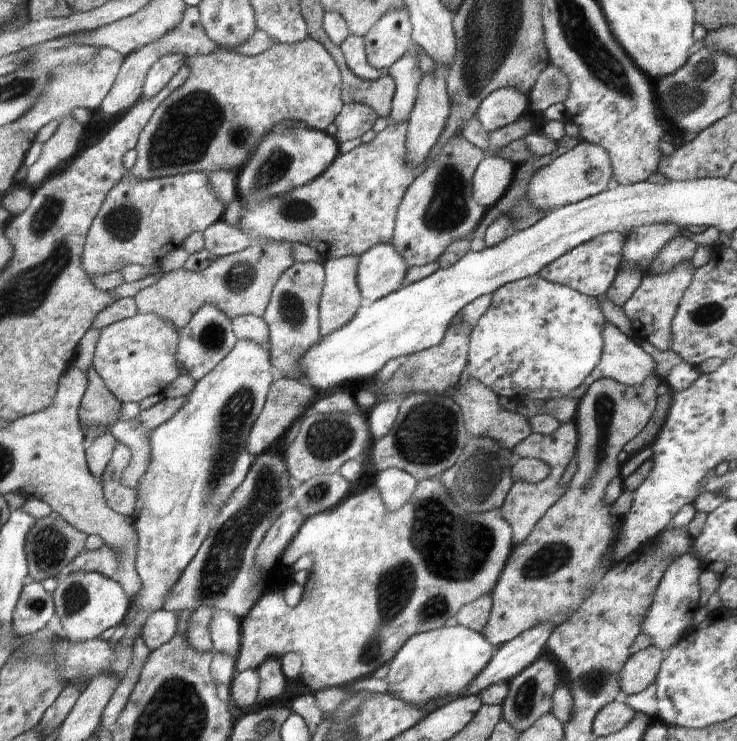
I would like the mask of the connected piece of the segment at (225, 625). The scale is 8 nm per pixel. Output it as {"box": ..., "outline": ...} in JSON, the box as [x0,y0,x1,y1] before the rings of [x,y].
{"box":[210,612,242,658],"outline":[[[220,612],[210,624],[213,652],[237,658],[242,648],[241,621],[229,613]]]}

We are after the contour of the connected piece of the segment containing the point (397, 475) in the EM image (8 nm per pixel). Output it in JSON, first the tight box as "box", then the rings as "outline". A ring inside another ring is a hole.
{"box":[374,468,417,510],"outline":[[[396,468],[376,471],[374,476],[375,486],[388,510],[400,509],[413,496],[416,489],[417,481],[408,472]]]}

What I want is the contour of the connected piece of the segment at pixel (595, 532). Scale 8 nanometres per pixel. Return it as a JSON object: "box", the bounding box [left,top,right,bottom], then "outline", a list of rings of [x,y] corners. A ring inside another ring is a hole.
{"box":[481,377,658,648],"outline":[[[649,377],[639,386],[625,386],[614,379],[602,378],[596,380],[588,391],[578,400],[574,422],[578,426],[579,443],[577,470],[567,485],[567,492],[547,511],[544,518],[535,526],[531,534],[522,542],[514,545],[510,559],[498,584],[490,593],[493,606],[486,627],[481,634],[494,648],[506,645],[509,641],[527,633],[534,626],[551,623],[554,627],[566,622],[575,614],[584,602],[588,601],[591,593],[597,589],[607,575],[609,557],[612,548],[619,541],[623,529],[624,516],[612,516],[611,505],[606,502],[607,490],[622,474],[618,464],[618,454],[627,443],[633,441],[646,429],[648,422],[654,417],[652,412],[656,408],[656,388],[658,377]]]}

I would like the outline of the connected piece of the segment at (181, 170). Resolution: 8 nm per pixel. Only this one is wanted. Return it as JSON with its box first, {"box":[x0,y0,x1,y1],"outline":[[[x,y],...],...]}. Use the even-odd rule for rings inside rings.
{"box":[132,37,343,179],"outline":[[[307,37],[303,42],[292,45],[274,43],[270,49],[258,55],[240,55],[232,50],[219,48],[210,55],[201,55],[200,57],[192,57],[188,59],[188,65],[192,68],[193,76],[181,87],[176,90],[170,98],[168,98],[163,106],[156,112],[155,118],[152,118],[148,127],[144,130],[137,150],[139,158],[132,168],[133,174],[139,179],[150,179],[157,177],[170,177],[171,175],[184,175],[190,171],[199,171],[210,174],[215,171],[227,171],[237,173],[246,165],[251,155],[256,152],[265,140],[267,135],[272,132],[272,128],[284,120],[292,120],[292,122],[305,122],[308,128],[326,132],[328,126],[335,122],[335,119],[343,111],[342,100],[342,72],[338,68],[338,64],[332,59],[330,52],[318,43],[315,39]]]}

